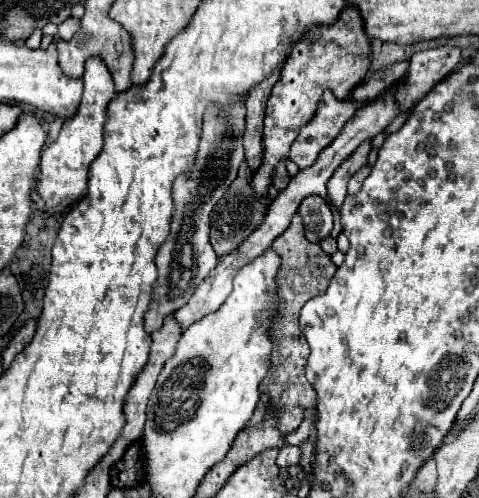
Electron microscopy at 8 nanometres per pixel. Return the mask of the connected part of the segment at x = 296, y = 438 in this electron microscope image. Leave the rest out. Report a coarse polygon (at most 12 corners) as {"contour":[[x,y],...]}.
{"contour":[[316,414],[305,419],[285,437],[286,444],[299,446],[314,429]]}

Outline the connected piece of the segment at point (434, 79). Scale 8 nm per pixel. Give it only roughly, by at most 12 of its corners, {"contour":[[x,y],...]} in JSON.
{"contour":[[450,45],[416,53],[396,93],[414,107],[462,63]]}

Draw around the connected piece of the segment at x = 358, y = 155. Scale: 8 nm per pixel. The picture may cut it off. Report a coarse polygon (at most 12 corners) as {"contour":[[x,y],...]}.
{"contour":[[360,143],[328,181],[328,197],[340,207],[346,183],[366,165],[372,143]]}

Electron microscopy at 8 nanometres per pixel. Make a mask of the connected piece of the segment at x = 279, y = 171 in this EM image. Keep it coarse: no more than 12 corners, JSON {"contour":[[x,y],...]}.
{"contour":[[286,160],[276,165],[272,185],[283,191],[288,187],[290,175],[286,171]]}

